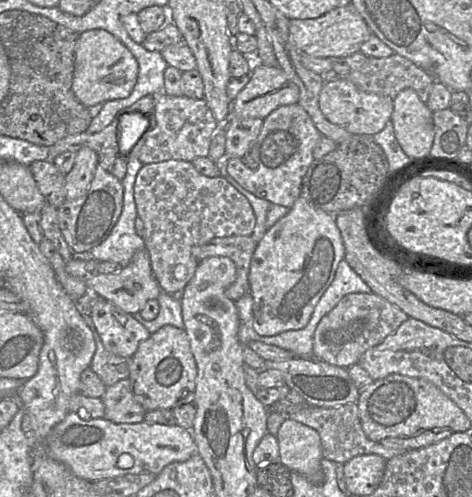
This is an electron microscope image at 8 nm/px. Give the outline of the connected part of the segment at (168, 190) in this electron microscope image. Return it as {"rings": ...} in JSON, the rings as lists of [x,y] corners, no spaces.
{"rings":[[[168,160],[158,163],[145,164],[138,171],[134,184],[134,200],[138,217],[144,223],[145,248],[150,255],[150,264],[156,281],[163,292],[173,296],[178,296],[193,277],[198,261],[192,255],[192,248],[196,245],[202,245],[209,242],[213,238],[230,237],[230,236],[250,236],[256,225],[256,217],[253,208],[248,199],[237,191],[224,177],[210,178],[200,174],[189,161],[184,160]]]}

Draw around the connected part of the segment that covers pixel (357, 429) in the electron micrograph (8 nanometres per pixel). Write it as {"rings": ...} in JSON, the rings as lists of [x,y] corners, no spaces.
{"rings":[[[349,403],[340,407],[321,408],[303,406],[300,410],[290,414],[288,418],[313,428],[319,433],[323,458],[344,464],[355,456],[363,454],[377,454],[389,460],[408,450],[385,447],[369,440],[362,430],[357,403]]]}

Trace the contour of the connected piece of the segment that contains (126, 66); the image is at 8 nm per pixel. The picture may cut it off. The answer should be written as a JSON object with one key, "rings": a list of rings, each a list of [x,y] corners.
{"rings":[[[102,29],[79,34],[75,49],[72,90],[85,107],[128,97],[137,77],[138,62],[117,37]]]}

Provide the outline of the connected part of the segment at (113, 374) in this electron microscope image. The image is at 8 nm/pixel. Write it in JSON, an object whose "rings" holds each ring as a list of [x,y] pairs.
{"rings":[[[82,314],[82,317],[90,328],[96,342],[96,350],[89,368],[99,376],[106,387],[128,378],[131,371],[132,358],[121,357],[108,352],[102,344],[91,316]]]}

